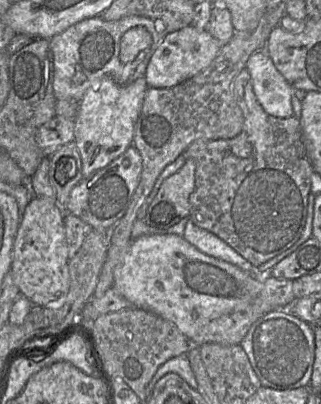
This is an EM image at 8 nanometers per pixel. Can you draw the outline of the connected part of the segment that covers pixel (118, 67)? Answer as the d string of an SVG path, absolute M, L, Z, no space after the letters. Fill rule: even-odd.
M102 16L84 19L64 32L50 38L52 51L52 87L56 100L80 102L86 91L103 77L112 78L119 85L128 85L145 76L151 56L162 42L166 32L163 21L141 16L127 16L117 21L105 21ZM143 27L152 37L149 48L141 63L132 61L124 64L119 59L119 44L123 34L131 28Z

